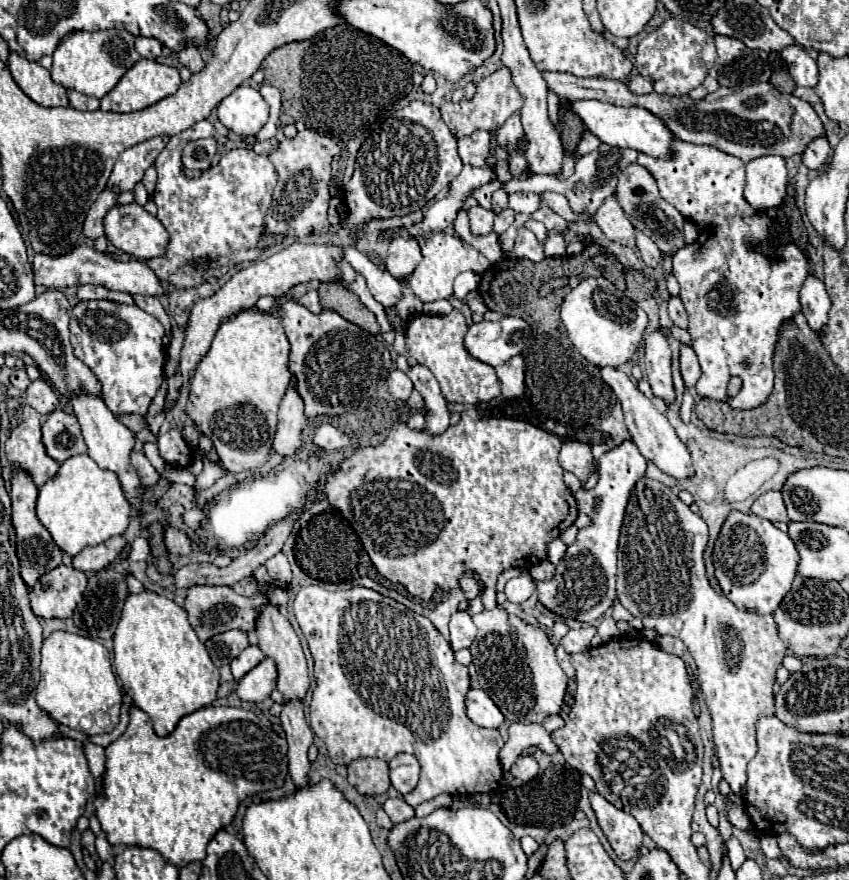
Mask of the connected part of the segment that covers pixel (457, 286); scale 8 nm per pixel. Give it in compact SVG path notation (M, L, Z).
M464 271L454 279L454 297L456 299L464 299L468 291L474 291L480 283L480 275L472 273L472 271Z

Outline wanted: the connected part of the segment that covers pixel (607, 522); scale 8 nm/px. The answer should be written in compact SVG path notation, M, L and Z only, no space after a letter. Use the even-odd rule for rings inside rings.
M624 441L616 449L598 459L598 483L590 491L576 491L578 511L590 517L590 525L580 529L576 541L566 545L564 559L556 565L556 573L548 581L532 579L536 585L538 601L554 615L576 621L596 621L596 605L612 605L616 599L616 555L618 537L624 519L624 509L632 487L646 471L646 459L640 455L632 441Z

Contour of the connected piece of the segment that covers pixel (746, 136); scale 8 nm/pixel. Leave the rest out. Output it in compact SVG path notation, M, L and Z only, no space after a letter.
M542 71L542 77L548 85L548 91L556 93L560 99L598 99L620 107L644 107L654 113L678 139L694 145L716 147L728 155L742 159L744 163L766 155L780 155L784 159L802 155L810 141L814 141L816 137L826 137L826 129L812 105L794 95L780 93L772 83L718 87L708 97L694 101L688 95L634 95L622 81L580 79L572 77L570 73L552 71Z

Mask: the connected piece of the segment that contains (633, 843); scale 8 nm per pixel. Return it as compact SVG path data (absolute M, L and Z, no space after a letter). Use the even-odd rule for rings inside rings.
M590 793L590 801L592 809L596 811L598 825L608 837L614 853L622 861L630 861L632 857L636 857L644 841L644 831L640 829L638 821L632 815L624 813L622 809L616 809L598 793Z

